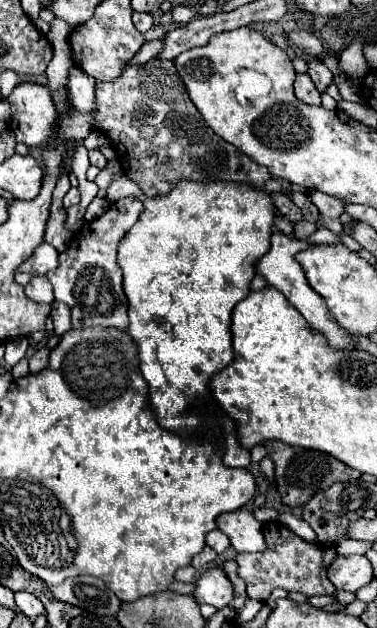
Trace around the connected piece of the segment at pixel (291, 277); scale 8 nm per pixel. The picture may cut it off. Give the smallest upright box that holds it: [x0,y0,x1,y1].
[256,232,356,350]

